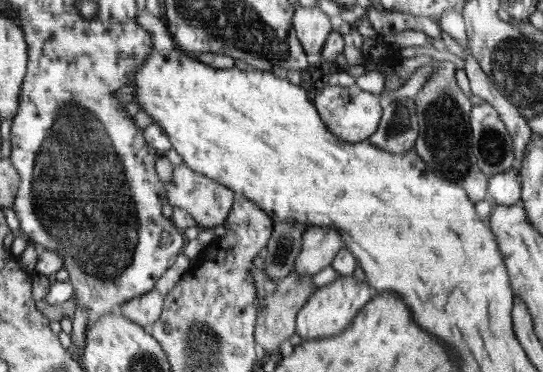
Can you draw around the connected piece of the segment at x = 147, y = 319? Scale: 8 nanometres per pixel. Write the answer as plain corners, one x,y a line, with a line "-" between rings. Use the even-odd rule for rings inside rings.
154,289
149,291
148,294
123,303
120,307
120,313
130,321
150,329
160,317
162,308
163,295
160,295
160,292

